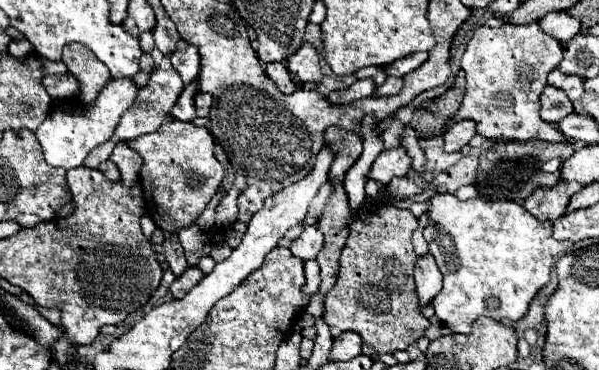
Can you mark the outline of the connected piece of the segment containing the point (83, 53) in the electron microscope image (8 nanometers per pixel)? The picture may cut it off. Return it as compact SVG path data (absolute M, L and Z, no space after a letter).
M69 43L63 49L61 61L79 81L79 87L81 87L79 99L83 99L83 103L91 103L99 95L103 85L111 79L107 67L99 63L99 59L79 43Z

